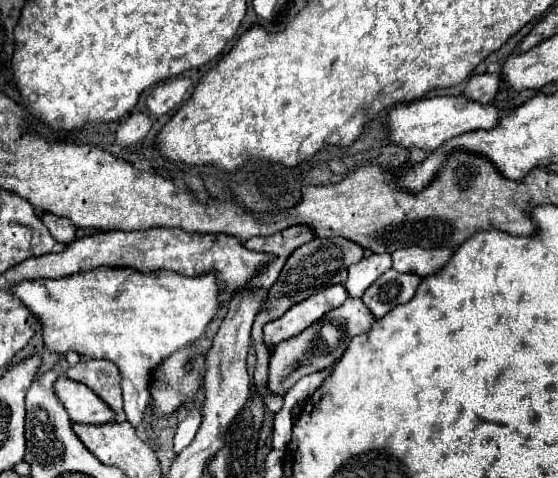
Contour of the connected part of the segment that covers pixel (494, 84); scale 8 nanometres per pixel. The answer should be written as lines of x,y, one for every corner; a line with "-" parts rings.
482,74
482,76
470,76
462,96
478,102
478,104
488,104
496,96
498,88
502,86
502,80
498,74

